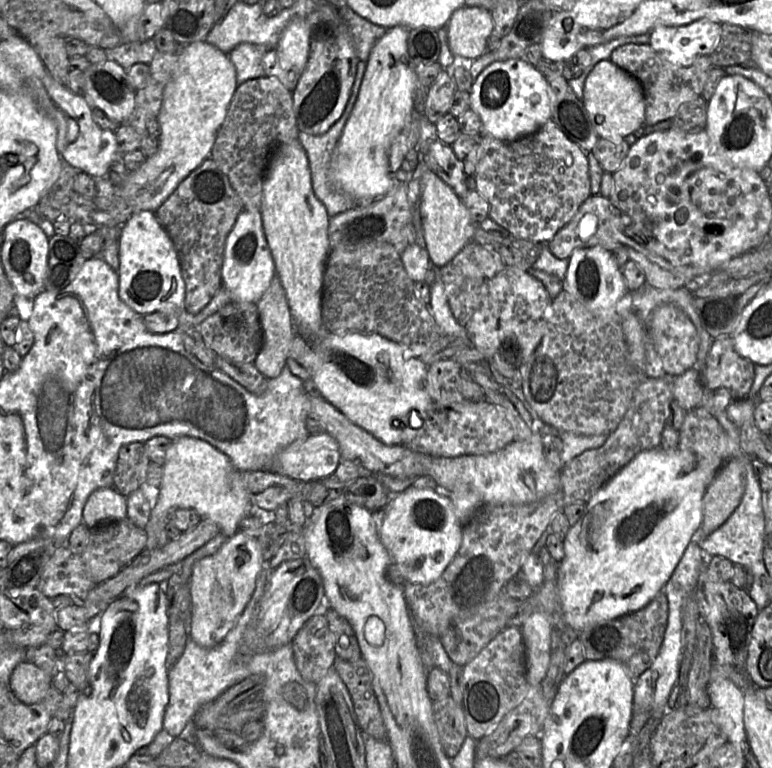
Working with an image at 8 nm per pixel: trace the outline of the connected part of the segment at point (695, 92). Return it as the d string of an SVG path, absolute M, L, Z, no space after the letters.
M627 44L617 47L609 59L641 83L644 90L647 125L672 119L684 104L701 96L710 71L714 68L709 56L697 58L689 67L673 65L648 44Z

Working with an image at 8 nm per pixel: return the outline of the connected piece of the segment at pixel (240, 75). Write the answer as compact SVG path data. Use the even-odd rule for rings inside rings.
M245 42L237 45L234 49L232 49L228 53L228 58L230 59L231 63L234 65L236 70L237 85L249 79L255 79L265 76L262 58L265 52L268 51L269 49L274 48L268 48L264 45Z

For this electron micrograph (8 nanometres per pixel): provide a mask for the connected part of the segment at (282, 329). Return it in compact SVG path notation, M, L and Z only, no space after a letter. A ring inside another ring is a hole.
M274 276L270 287L257 302L258 314L263 330L263 345L254 365L268 379L280 375L285 365L295 335L293 318L287 301L285 290L278 276Z

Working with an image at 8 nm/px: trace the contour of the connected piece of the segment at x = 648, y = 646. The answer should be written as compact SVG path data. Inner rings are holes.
M661 591L644 608L586 627L579 633L585 660L613 659L623 664L635 680L654 662L663 643L669 615L666 594Z

